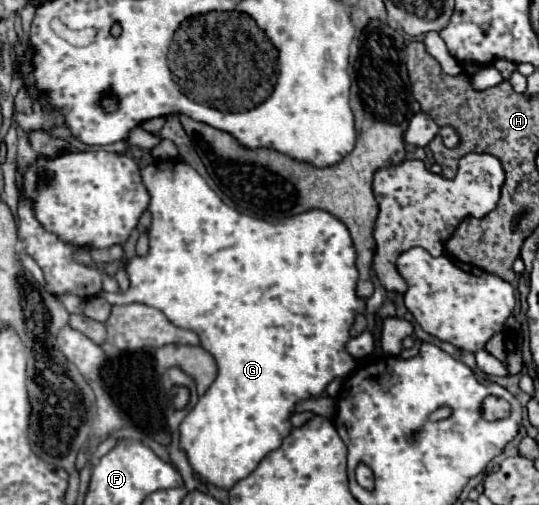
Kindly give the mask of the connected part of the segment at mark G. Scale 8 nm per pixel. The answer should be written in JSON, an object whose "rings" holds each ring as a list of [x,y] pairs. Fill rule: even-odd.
{"rings":[[[159,161],[159,163],[151,163],[141,171],[143,183],[151,195],[151,203],[149,203],[149,213],[153,215],[153,223],[149,229],[149,255],[145,257],[135,257],[129,261],[115,261],[115,263],[95,263],[93,257],[85,251],[85,249],[77,249],[75,261],[83,263],[87,267],[97,267],[99,271],[105,271],[109,275],[115,275],[117,269],[125,269],[129,275],[129,289],[125,293],[105,293],[105,299],[111,305],[117,303],[143,303],[143,305],[151,305],[159,311],[163,311],[167,315],[167,319],[183,329],[191,329],[199,335],[201,339],[201,347],[207,349],[219,367],[219,375],[213,381],[213,385],[209,387],[209,391],[199,397],[197,405],[187,413],[187,417],[183,419],[181,427],[179,427],[179,447],[181,451],[187,455],[193,471],[203,477],[207,483],[219,487],[219,489],[231,489],[237,481],[249,477],[249,473],[253,473],[257,469],[257,465],[275,449],[279,449],[281,441],[285,435],[289,435],[289,431],[293,429],[291,423],[287,421],[289,415],[295,411],[295,403],[307,397],[315,397],[319,393],[323,393],[323,389],[327,387],[327,383],[335,377],[347,377],[357,369],[357,361],[347,353],[345,343],[349,339],[349,329],[355,321],[355,315],[365,309],[365,299],[357,297],[355,293],[355,283],[357,283],[357,267],[355,267],[355,249],[353,249],[353,241],[349,237],[347,227],[333,215],[329,215],[327,211],[321,209],[313,209],[313,211],[305,211],[299,213],[295,217],[289,219],[281,219],[277,223],[267,223],[267,221],[259,221],[253,219],[249,215],[243,215],[231,207],[227,207],[217,195],[215,191],[205,183],[205,179],[187,163],[183,161]]]}

